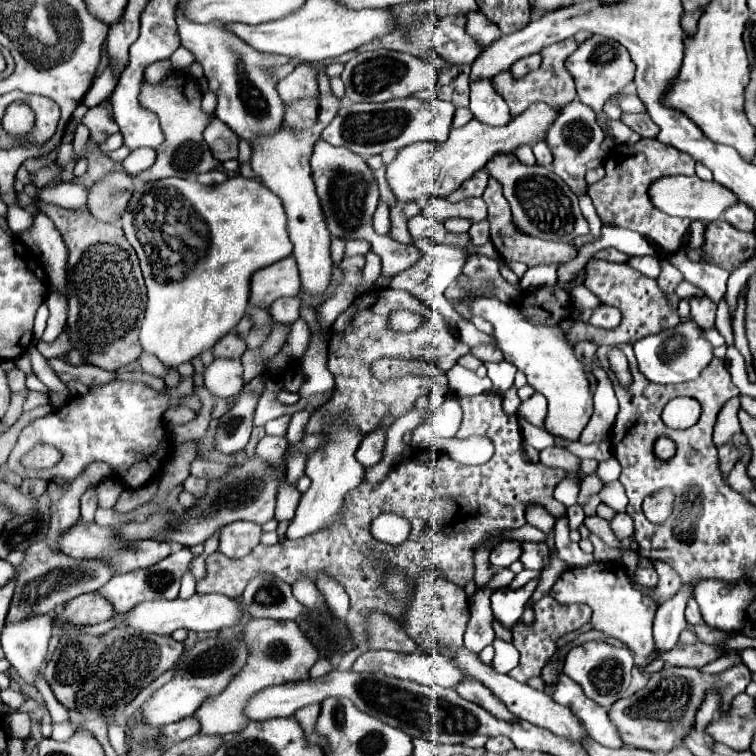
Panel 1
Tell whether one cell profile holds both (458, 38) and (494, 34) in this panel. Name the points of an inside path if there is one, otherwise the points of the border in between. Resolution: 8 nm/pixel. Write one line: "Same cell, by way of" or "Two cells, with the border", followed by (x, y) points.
Two cells, with the border (466, 15), (467, 32), (471, 36), (473, 36), (473, 38), (475, 38), (477, 42), (479, 42), (480, 47), (482, 47), (482, 49)

